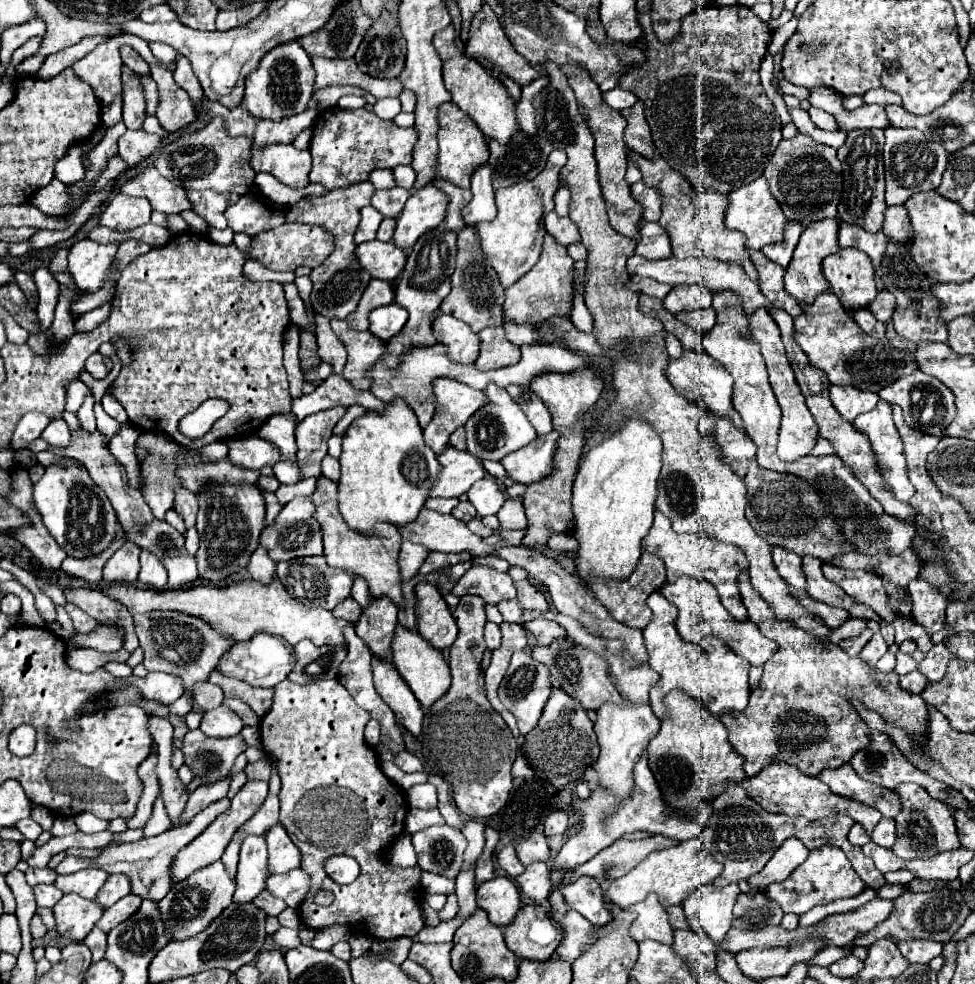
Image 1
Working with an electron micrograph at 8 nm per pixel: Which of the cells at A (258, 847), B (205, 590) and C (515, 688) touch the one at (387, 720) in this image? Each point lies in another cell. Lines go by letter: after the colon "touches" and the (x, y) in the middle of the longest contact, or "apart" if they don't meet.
A: apart
B: touches (344, 634)
C: apart

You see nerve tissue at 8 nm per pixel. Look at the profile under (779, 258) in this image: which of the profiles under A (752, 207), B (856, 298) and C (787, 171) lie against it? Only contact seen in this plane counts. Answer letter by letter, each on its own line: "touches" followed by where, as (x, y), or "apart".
A: touches (778, 242)
B: apart
C: touches (798, 222)

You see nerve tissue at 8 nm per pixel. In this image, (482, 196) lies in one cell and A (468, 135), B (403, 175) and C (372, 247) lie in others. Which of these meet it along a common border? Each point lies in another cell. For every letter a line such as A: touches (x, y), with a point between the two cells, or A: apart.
A: touches (473, 171)
B: apart
C: apart

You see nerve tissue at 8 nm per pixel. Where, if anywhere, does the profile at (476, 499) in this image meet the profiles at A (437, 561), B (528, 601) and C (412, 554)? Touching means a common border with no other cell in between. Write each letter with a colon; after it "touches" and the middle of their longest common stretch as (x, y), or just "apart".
A: apart
B: apart
C: apart

